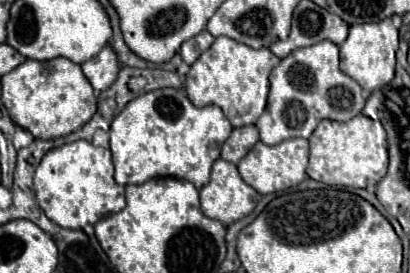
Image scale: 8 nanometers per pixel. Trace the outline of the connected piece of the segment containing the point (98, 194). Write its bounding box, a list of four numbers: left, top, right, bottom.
[34,141,124,229]

